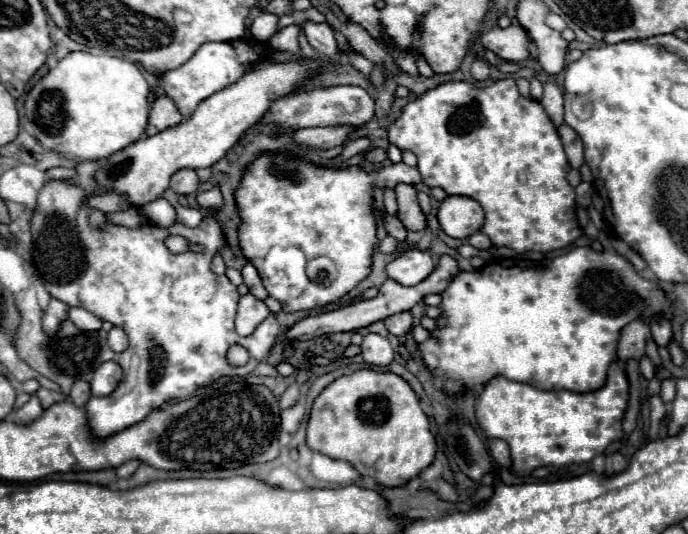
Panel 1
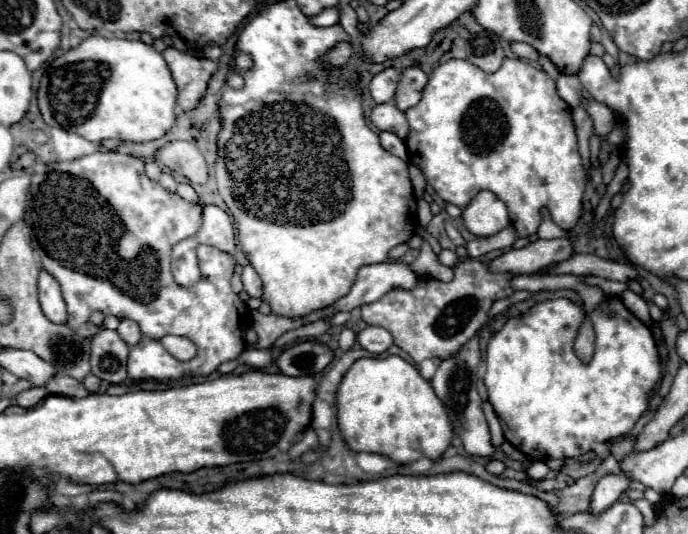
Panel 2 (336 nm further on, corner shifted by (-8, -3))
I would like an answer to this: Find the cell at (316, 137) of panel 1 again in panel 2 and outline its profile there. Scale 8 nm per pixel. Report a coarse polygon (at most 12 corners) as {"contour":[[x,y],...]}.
{"contour":[[378,104],[372,122],[378,130],[406,140],[408,122],[396,104]]}

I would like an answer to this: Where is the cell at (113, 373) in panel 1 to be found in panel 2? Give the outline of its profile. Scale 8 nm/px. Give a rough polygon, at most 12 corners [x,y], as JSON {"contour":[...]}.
{"contour":[[116,330],[92,336],[92,374],[122,384],[130,346]]}

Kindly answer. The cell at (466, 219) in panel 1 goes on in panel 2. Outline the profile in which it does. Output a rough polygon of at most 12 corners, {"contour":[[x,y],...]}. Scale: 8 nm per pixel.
{"contour":[[480,192],[464,208],[466,228],[482,238],[510,226],[506,204]]}

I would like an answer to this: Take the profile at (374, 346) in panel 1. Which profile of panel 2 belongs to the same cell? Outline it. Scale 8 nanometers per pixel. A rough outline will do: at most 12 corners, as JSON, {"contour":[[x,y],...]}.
{"contour":[[366,326],[356,340],[372,354],[392,346],[392,334],[382,326]]}

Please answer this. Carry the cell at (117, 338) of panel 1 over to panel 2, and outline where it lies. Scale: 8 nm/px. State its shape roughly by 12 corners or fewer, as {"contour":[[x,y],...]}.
{"contour":[[120,320],[118,332],[128,346],[140,342],[142,334],[134,320]]}

